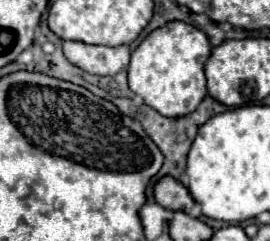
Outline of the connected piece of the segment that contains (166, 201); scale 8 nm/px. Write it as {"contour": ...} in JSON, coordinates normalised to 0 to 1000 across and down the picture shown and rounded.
{"contour":[[[607,730],[578,780],[570,780],[570,822],[593,855],[637,871],[637,880],[704,880],[711,855],[726,846],[711,805],[696,797],[696,780],[652,747],[637,747],[630,730]]]}

